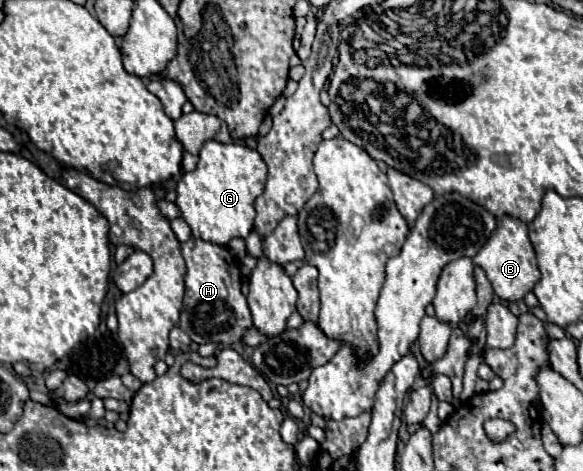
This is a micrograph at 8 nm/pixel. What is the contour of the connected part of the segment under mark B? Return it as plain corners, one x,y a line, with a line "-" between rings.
503,217
501,219
501,225
499,229
489,237
489,241
483,245
483,249
473,257
473,263
479,265
485,273
487,273
487,279
491,281
493,285
493,291
505,301
505,303
511,303
511,301
521,301
529,291
533,291
535,283
541,279
541,273
537,269
537,257
535,257
535,251
533,251
533,245
529,241
529,235
527,235
527,225
519,219
513,219
513,217

